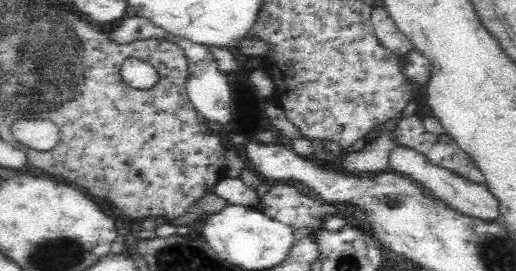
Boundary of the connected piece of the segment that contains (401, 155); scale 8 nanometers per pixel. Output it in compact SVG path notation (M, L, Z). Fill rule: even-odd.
M394 146L392 148L388 170L402 173L420 186L430 189L436 198L446 202L450 209L456 210L458 213L485 222L492 221L492 219L499 221L500 202L485 183L474 183L469 179L454 174L452 171L435 167L426 160L424 155L408 147Z

